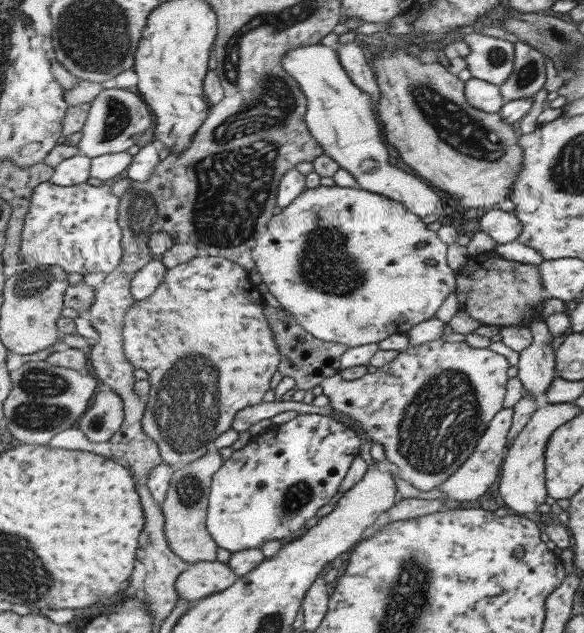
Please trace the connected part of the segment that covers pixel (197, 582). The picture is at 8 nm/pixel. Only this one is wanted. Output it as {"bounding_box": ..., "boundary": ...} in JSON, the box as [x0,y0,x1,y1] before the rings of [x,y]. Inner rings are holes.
{"bounding_box":[177,561,240,603],"boundary":[[[221,561],[197,562],[191,564],[177,581],[180,600],[193,603],[208,595],[230,588],[240,579],[233,569]]]}

